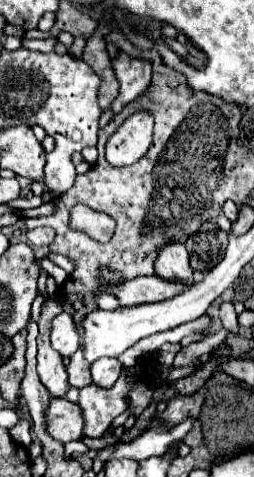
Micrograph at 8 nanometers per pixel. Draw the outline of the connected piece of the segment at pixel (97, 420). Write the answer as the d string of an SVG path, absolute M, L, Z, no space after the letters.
M123 371L121 379L111 389L101 389L87 385L81 389L79 405L85 417L85 435L87 437L103 437L111 427L113 419L127 409L125 395L129 393L129 383L125 381L127 371Z

